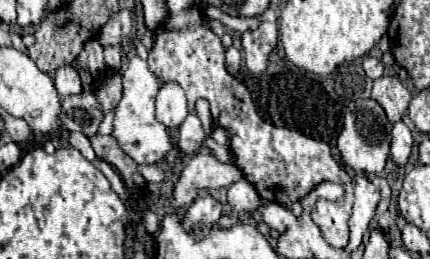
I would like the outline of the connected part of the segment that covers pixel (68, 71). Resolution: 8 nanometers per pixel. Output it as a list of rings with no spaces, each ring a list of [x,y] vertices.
[[[61,66],[57,70],[53,82],[55,82],[55,88],[61,98],[81,92],[81,80],[79,80],[79,72],[75,66]]]

